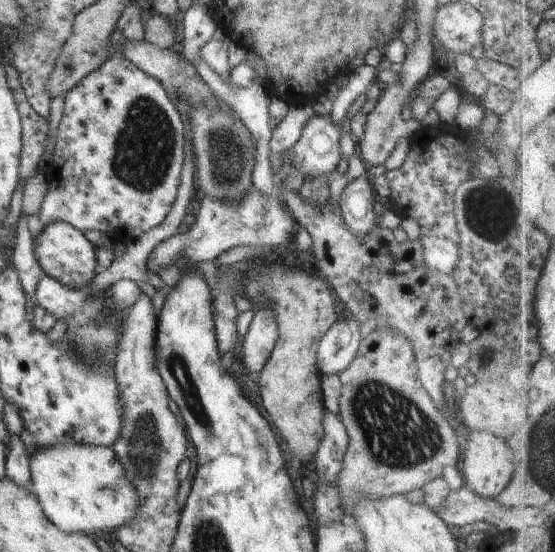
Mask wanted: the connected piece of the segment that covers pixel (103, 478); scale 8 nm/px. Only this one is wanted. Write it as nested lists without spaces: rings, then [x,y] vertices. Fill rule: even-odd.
[[[56,443],[47,447],[38,447],[29,457],[29,467],[34,496],[40,503],[46,518],[54,523],[66,534],[74,531],[84,533],[88,536],[114,535],[116,528],[131,521],[137,513],[140,503],[137,492],[129,483],[124,469],[118,462],[116,453],[107,446],[87,445],[86,443]]]

